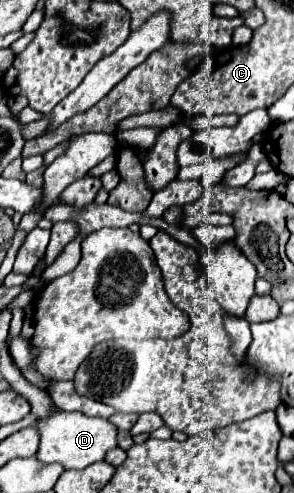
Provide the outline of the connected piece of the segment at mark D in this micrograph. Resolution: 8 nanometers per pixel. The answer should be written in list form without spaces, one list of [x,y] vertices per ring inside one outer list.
[[[52,406],[46,418],[36,418],[34,428],[40,434],[40,448],[36,452],[36,458],[44,464],[58,462],[66,470],[70,468],[86,468],[92,462],[98,462],[104,458],[104,454],[116,446],[116,434],[118,430],[104,418],[90,418],[82,412],[66,412],[58,406]]]

